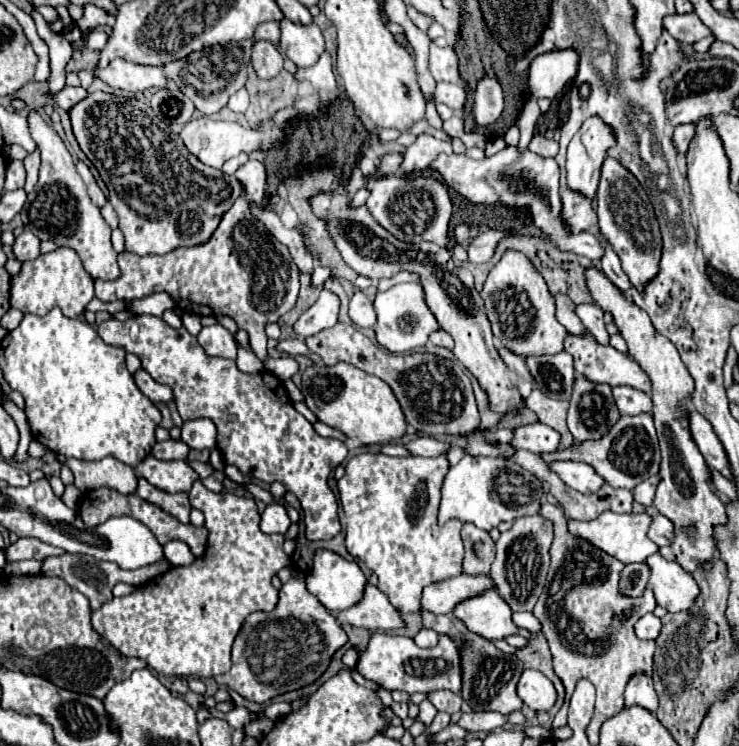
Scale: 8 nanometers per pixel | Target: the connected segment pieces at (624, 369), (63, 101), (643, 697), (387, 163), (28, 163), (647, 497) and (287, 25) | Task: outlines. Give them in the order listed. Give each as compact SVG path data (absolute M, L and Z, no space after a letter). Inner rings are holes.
M569 335L567 341L565 341L565 351L573 357L575 371L579 371L579 375L583 375L585 379L589 379L593 383L607 383L611 387L629 385L629 387L635 387L639 391L645 391L647 395L651 393L651 381L649 381L647 373L629 355L623 355L609 345L599 345L593 339L593 335L587 335L587 337Z
M65 87L61 93L57 93L55 97L53 97L53 101L55 101L55 105L57 107L61 107L63 111L69 111L69 109L73 109L81 99L85 99L87 97L87 91L83 89L83 87Z
M635 675L625 689L625 707L639 705L649 713L657 711L657 693L653 689L653 681L647 675Z
M393 153L393 155L383 155L377 163L377 173L386 177L393 177L397 173L397 169L403 163L403 155L401 153Z
M37 148L33 153L28 154L23 160L27 177L24 185L25 191L32 192L38 181L39 169L41 164L40 151Z
M653 477L653 479L637 485L637 487L633 489L635 501L639 501L639 503L641 503L643 507L647 507L647 509L653 507L653 499L655 499L655 489L657 489L657 485L659 485L659 477Z
M283 19L279 47L297 67L311 67L325 51L325 41L321 29L315 23L295 25L289 19Z

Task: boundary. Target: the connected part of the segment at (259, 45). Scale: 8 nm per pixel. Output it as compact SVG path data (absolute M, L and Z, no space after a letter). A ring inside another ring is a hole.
M255 41L253 43L253 55L251 65L259 79L273 79L283 69L283 57L277 51L277 47L269 41Z

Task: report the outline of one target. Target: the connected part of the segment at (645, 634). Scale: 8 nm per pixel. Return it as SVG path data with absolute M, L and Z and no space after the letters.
M647 613L645 617L641 617L639 623L635 625L635 633L639 635L639 639L655 641L659 637L659 631L661 631L661 619L655 617L653 613Z

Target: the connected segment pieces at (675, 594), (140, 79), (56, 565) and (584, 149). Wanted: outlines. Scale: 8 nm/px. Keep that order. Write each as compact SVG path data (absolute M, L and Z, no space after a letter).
M659 553L645 559L651 577L649 587L655 593L657 605L665 607L669 613L685 611L693 605L697 597L697 583L679 563L663 559Z
M115 59L105 69L97 69L95 77L105 81L111 87L123 91L145 91L145 89L161 89L167 83L167 77L161 67L137 65L125 59Z
M59 555L59 557L49 557L45 559L43 563L43 569L41 573L47 575L47 577L61 577L65 579L71 587L75 587L77 591L81 591L89 603L91 603L91 609L99 609L105 601L109 601L113 595L113 587L117 583L129 583L129 585L145 585L147 581L153 581L155 577L163 575L165 571L171 569L171 563L167 559L159 561L159 563L153 563L153 565L145 565L145 567L139 567L135 571L125 571L121 567L113 567L113 563L97 563L97 559L89 557L89 555Z
M587 119L571 139L567 151L567 187L587 199L595 199L601 163L613 145L613 131L601 119Z

